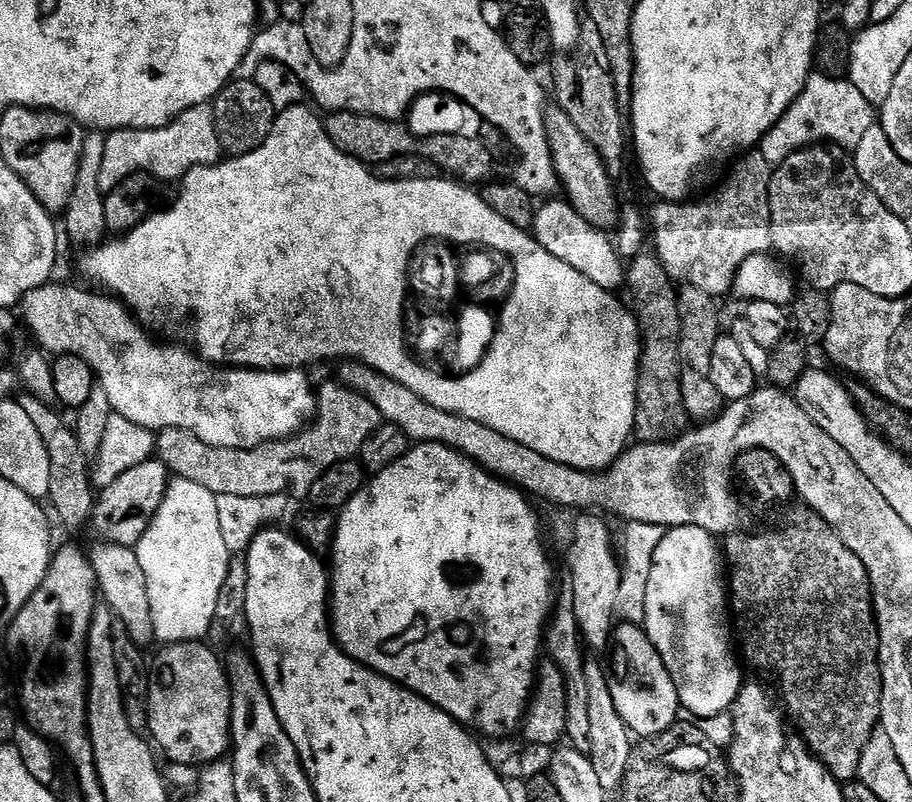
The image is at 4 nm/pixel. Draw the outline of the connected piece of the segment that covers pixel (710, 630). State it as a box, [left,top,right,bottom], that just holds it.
[643,526,742,718]

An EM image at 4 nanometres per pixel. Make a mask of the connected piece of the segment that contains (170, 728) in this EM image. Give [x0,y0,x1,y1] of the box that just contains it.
[148,641,231,766]

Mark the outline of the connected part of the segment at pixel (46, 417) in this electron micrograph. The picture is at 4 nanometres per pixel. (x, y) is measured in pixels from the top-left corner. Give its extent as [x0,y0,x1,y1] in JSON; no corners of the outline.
[23,398,94,532]

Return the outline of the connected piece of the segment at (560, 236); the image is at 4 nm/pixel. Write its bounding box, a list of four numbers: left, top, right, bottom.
[534,200,626,293]

